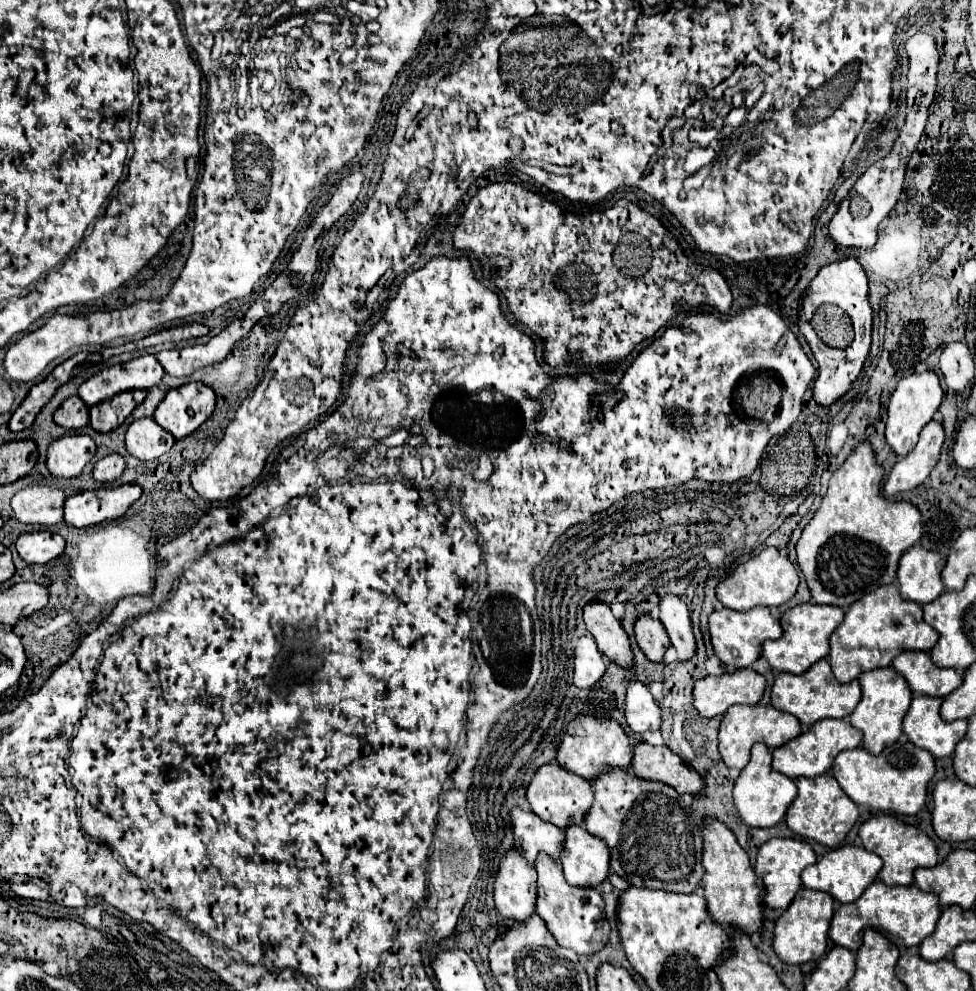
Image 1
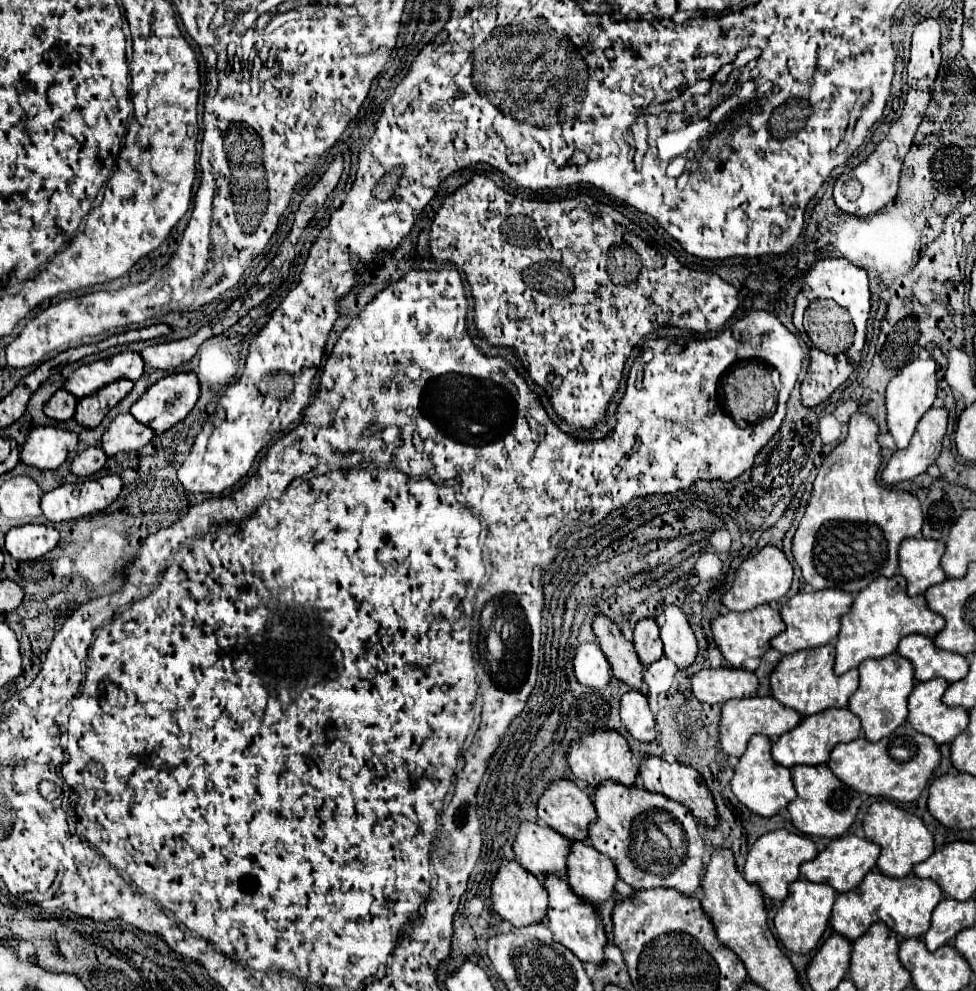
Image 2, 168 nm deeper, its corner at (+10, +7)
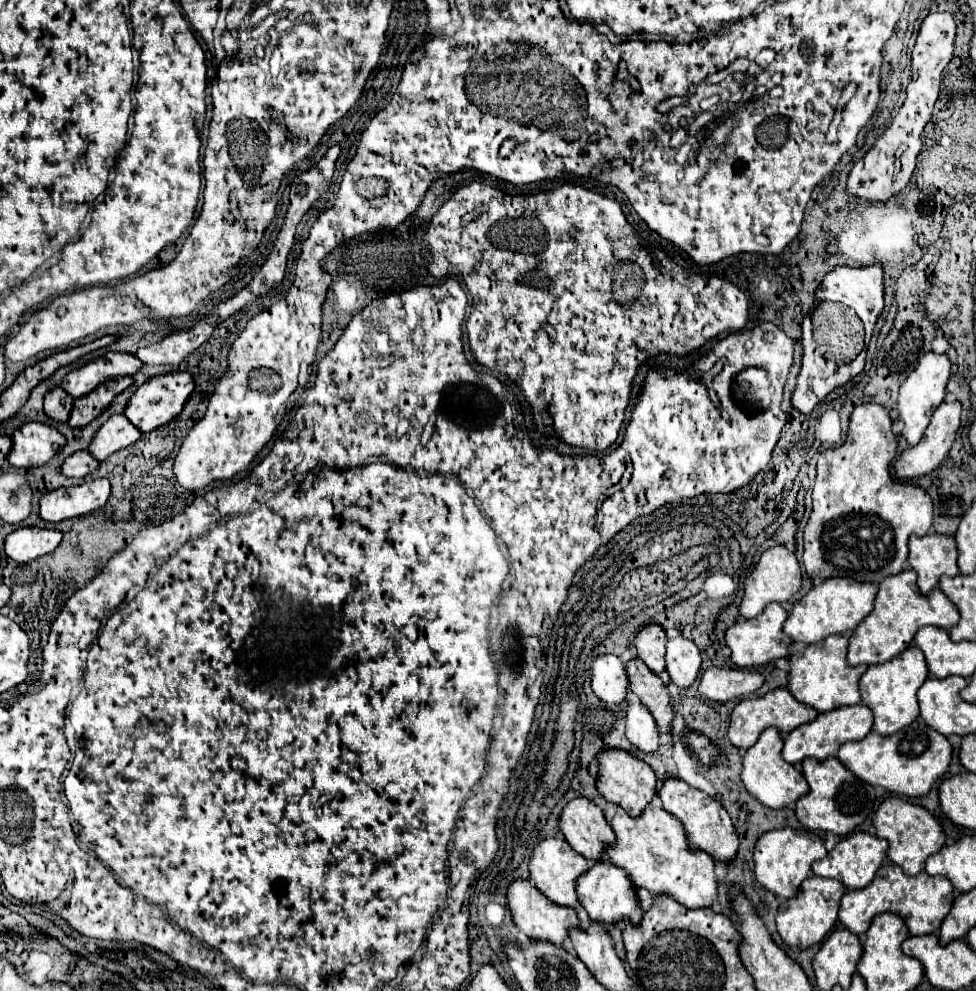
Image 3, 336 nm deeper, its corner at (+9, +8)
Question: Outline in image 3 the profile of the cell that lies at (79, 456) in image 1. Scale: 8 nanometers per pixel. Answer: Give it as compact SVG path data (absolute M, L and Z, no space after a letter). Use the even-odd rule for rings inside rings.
M26 423L12 435L6 461L12 467L38 467L48 463L66 443L66 437L44 423Z

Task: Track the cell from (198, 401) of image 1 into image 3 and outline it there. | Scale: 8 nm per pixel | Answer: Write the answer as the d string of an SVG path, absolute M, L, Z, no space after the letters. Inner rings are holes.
M176 371L176 373L152 377L142 387L138 387L136 393L128 399L124 415L128 417L130 423L134 423L136 429L140 429L142 433L148 433L160 425L166 425L170 419L174 419L182 411L182 407L188 401L192 391L194 391L194 379L186 371Z

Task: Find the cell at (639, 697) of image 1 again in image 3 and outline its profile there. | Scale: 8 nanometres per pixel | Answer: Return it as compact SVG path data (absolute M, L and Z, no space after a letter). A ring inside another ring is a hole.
M632 703L628 707L626 737L634 747L646 753L652 753L660 747L658 727L654 723L654 717L650 715L650 711L646 711L646 707L642 707L642 703Z

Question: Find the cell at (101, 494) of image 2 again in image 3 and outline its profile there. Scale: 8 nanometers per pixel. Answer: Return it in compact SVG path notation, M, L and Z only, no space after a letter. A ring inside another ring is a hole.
M94 479L76 487L60 487L40 499L40 519L60 523L64 519L72 519L104 507L108 497L108 479Z

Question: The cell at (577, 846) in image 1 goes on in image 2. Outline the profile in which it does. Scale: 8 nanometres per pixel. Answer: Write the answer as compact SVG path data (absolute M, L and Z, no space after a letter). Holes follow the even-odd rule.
M575 840L567 856L567 882L577 896L597 906L613 894L617 882L615 864L595 850L589 840Z

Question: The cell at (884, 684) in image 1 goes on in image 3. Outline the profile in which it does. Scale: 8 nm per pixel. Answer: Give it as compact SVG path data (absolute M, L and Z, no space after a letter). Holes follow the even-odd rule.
M910 645L906 651L902 651L902 655L898 655L886 665L868 667L868 671L860 677L860 695L862 703L874 713L874 731L878 731L880 735L892 735L918 717L920 707L916 693L928 679L928 675L930 673L926 667L926 659L916 645Z

